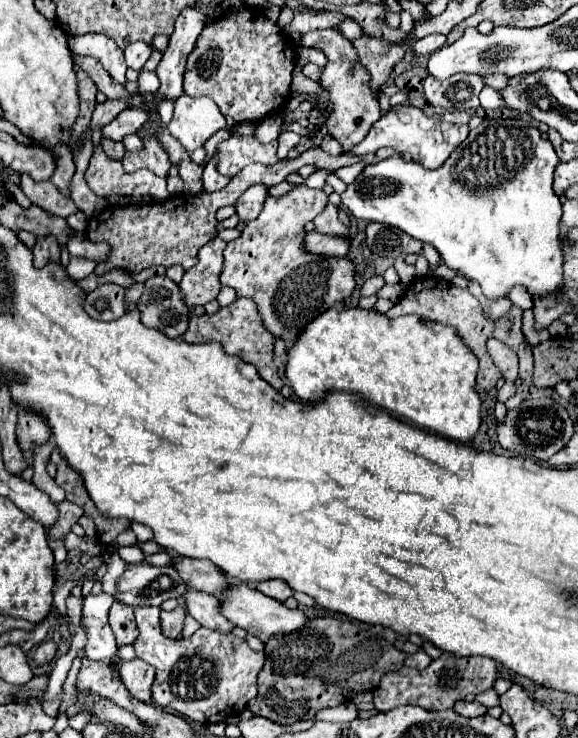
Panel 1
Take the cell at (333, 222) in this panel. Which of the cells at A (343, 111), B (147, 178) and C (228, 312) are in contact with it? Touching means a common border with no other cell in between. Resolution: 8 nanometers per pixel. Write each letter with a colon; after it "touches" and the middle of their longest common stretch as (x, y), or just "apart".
A: apart
B: apart
C: apart

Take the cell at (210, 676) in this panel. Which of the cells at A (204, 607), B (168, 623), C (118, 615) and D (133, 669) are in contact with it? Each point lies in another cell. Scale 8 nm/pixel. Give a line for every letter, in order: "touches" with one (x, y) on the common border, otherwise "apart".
A: touches (215, 629)
B: touches (162, 630)
C: touches (136, 626)
D: touches (154, 674)

